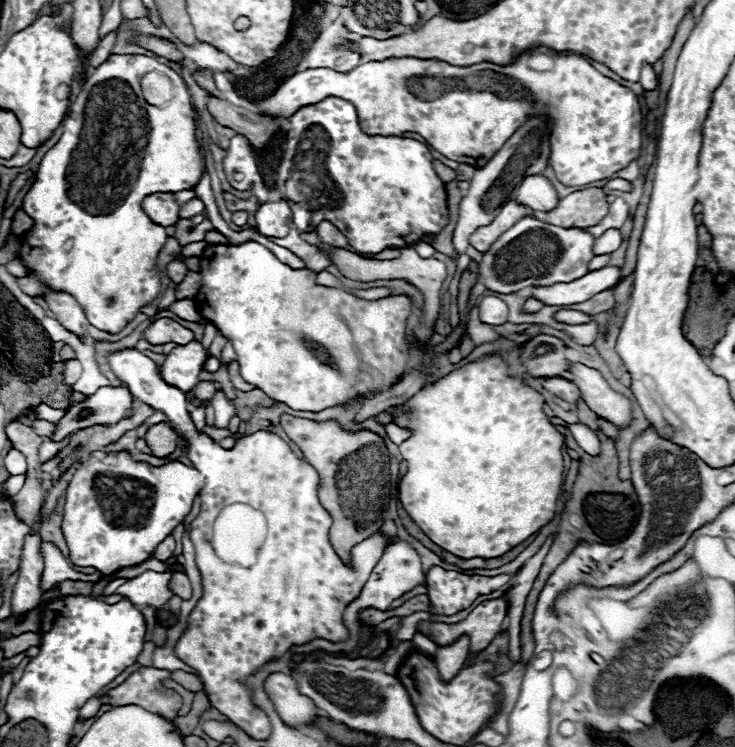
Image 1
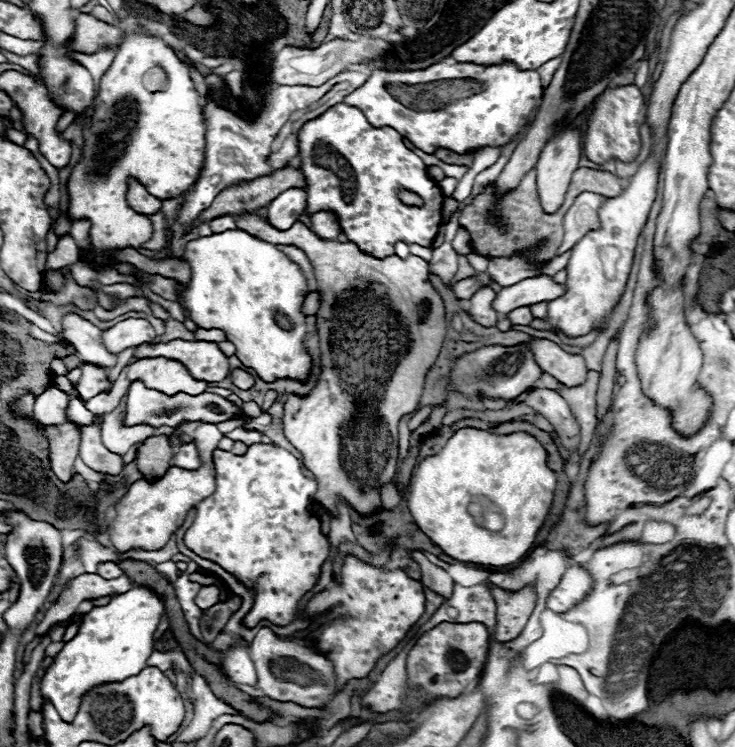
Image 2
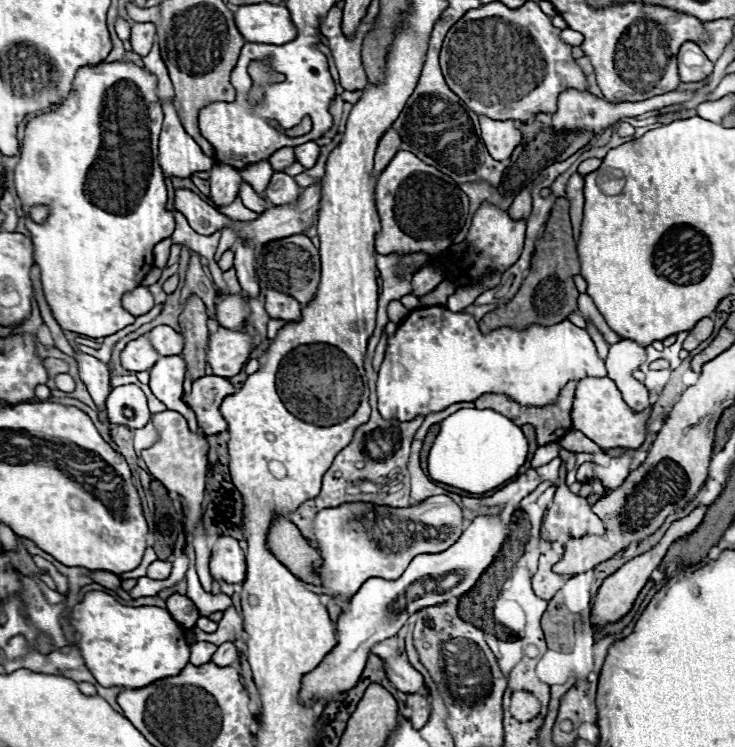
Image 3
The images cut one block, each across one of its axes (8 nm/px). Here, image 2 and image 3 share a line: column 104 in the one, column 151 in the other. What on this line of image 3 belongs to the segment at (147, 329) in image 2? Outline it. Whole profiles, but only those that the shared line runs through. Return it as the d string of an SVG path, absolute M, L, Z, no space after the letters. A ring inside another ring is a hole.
M156 326L154 330L150 330L148 340L160 356L176 356L184 348L182 334L172 330L170 326Z

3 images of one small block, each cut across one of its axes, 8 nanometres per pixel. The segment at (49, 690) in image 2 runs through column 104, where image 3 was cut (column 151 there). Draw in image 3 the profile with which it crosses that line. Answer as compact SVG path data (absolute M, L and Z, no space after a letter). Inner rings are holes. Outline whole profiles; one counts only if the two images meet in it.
M88 592L84 596L84 600L72 610L70 622L76 628L76 632L80 634L78 646L80 646L86 666L90 668L94 678L102 686L108 686L108 688L110 686L144 688L144 686L152 684L152 680L176 676L188 664L188 658L190 658L190 640L186 638L186 642L180 642L186 630L172 618L172 614L166 608L160 608L160 606L132 608L132 606L118 604L110 594L106 600L106 598L102 598L102 592Z

